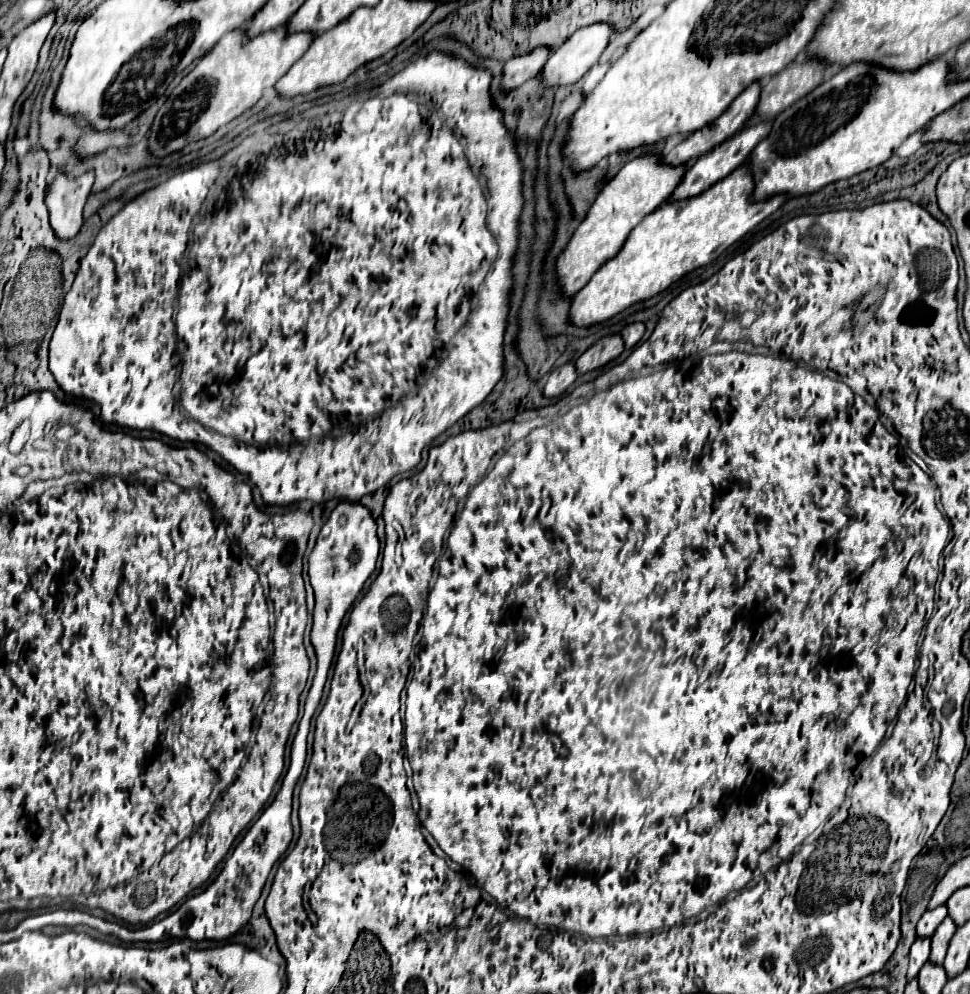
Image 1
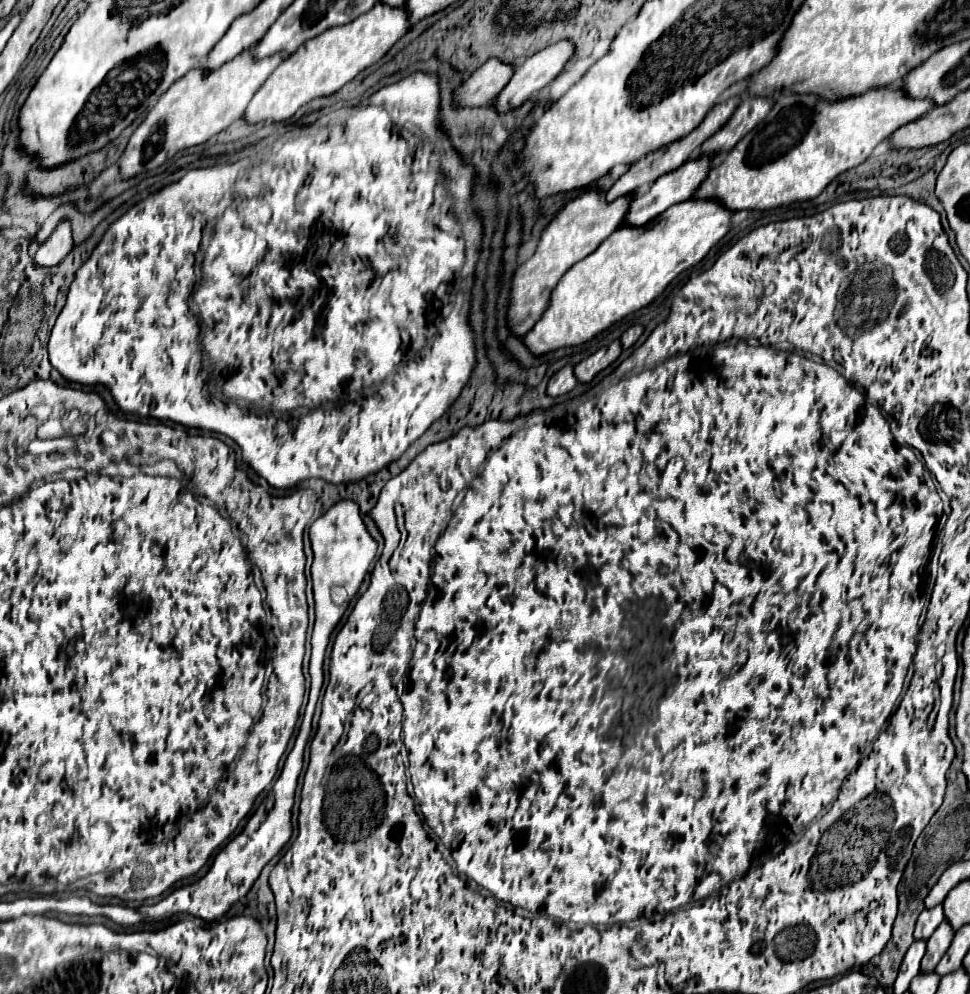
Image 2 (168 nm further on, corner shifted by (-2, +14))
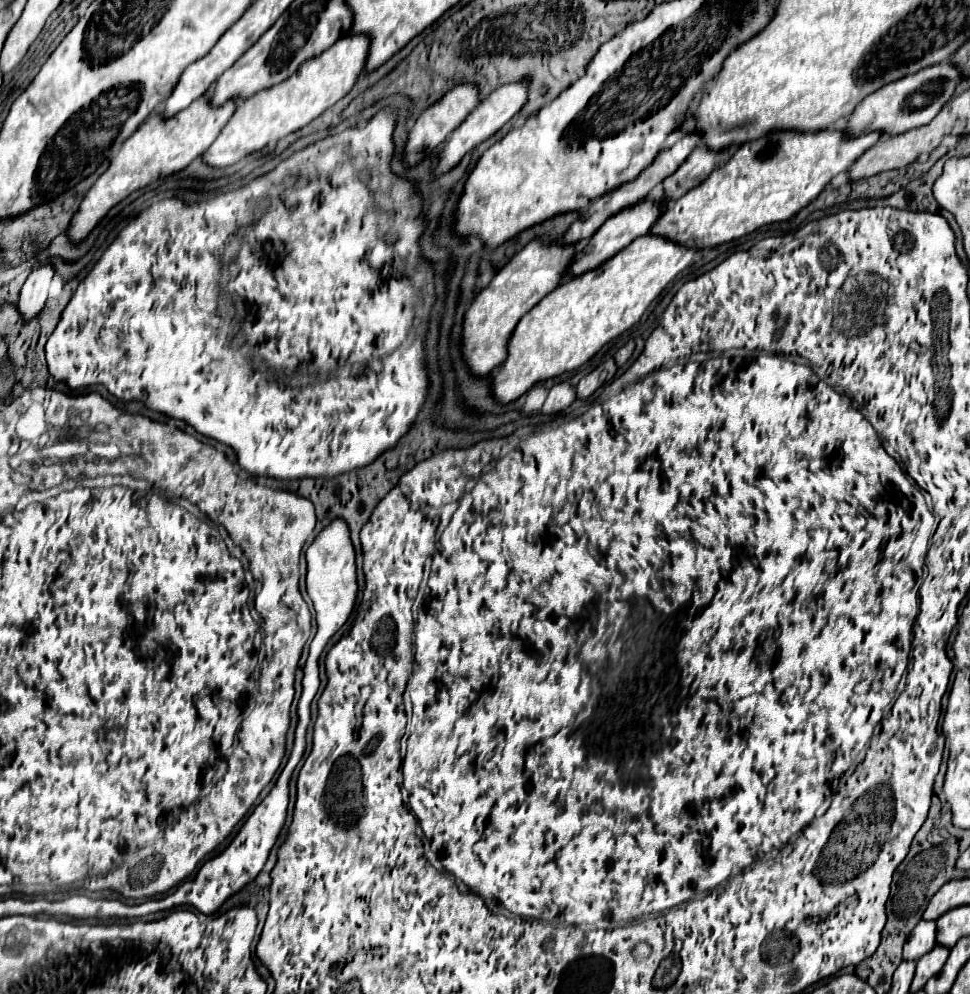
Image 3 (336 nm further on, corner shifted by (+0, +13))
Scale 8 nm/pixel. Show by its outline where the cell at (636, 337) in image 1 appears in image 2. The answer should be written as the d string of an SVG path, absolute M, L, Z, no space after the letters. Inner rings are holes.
M641 325L629 327L629 329L623 333L623 337L621 337L621 347L623 347L623 349L633 347L633 345L637 343L637 339L641 337L641 333L643 333L643 327L641 327Z

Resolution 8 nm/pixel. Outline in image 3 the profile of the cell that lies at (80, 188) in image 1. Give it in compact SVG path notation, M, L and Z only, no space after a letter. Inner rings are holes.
M45 262L45 264L37 264L31 270L31 274L27 276L27 280L21 288L21 296L19 296L19 310L23 312L23 316L27 320L37 316L43 310L53 274L55 274L53 264Z

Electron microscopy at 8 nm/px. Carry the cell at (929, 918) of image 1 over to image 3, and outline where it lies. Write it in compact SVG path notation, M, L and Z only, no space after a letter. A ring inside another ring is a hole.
M921 920L905 942L903 960L919 960L923 954L927 954L935 946L935 930L937 922Z

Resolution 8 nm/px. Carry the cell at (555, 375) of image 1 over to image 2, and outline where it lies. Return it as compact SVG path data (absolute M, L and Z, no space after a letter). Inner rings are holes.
M567 365L567 367L563 367L561 371L557 371L557 373L549 379L549 383L547 383L547 395L549 395L549 397L565 395L565 393L569 393L575 385L577 385L577 379L575 379L575 375L573 375L573 367Z

